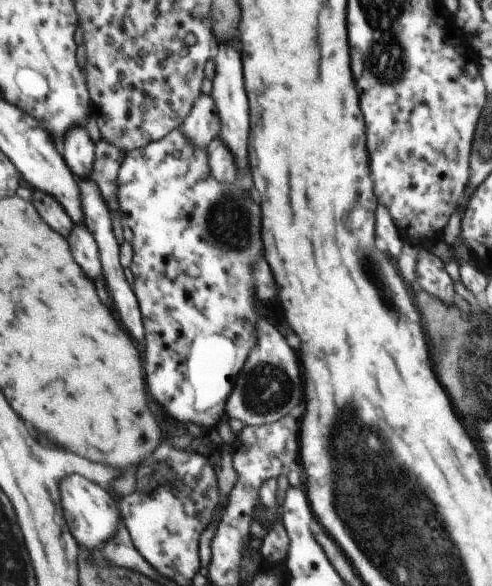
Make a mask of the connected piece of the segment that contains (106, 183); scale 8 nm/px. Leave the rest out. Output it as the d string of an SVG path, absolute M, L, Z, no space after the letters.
M103 138L95 144L96 160L94 160L94 170L90 174L90 179L97 184L109 210L116 214L119 214L118 208L120 208L118 206L120 183L117 177L120 176L120 168L126 156L128 154L121 147L114 146Z

